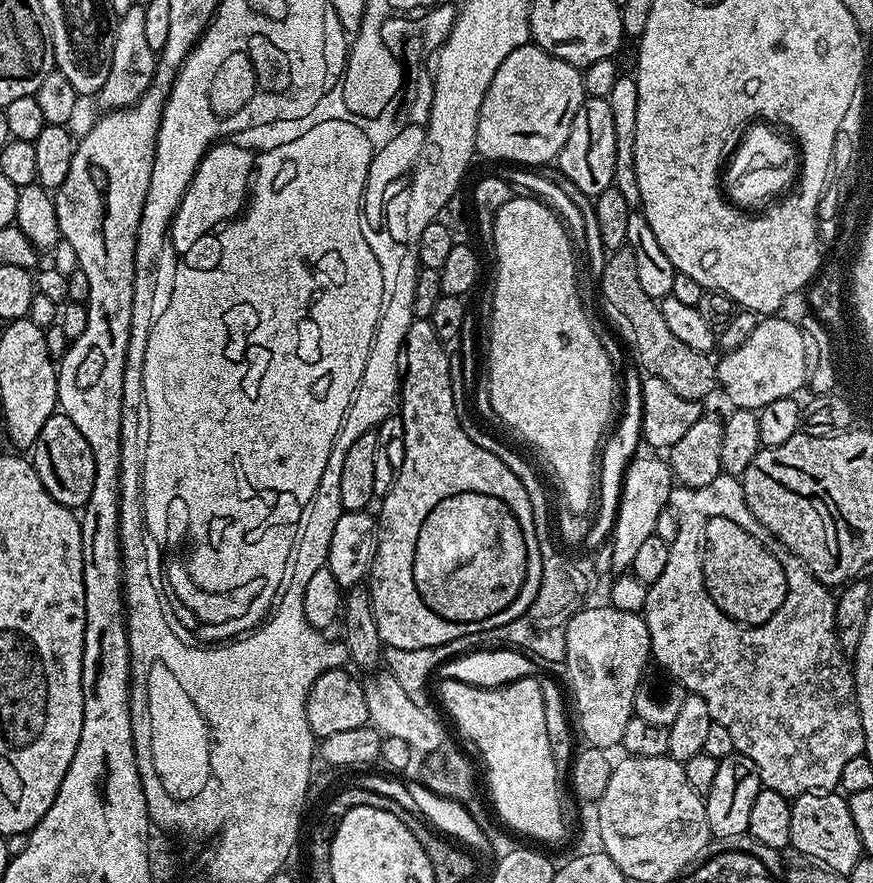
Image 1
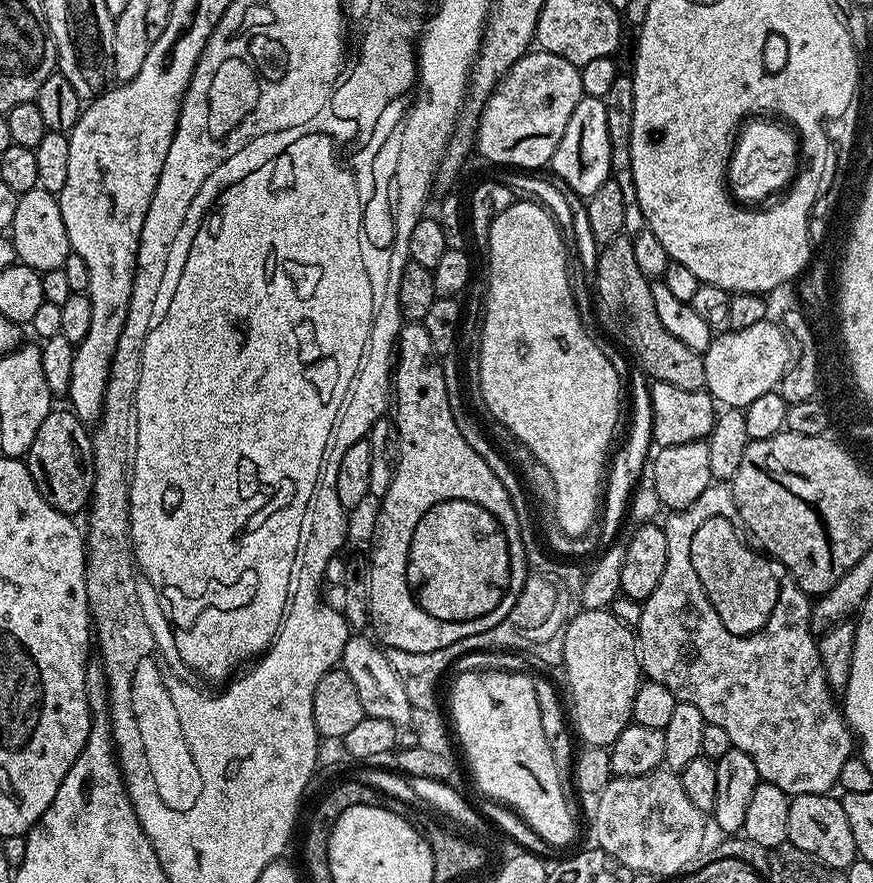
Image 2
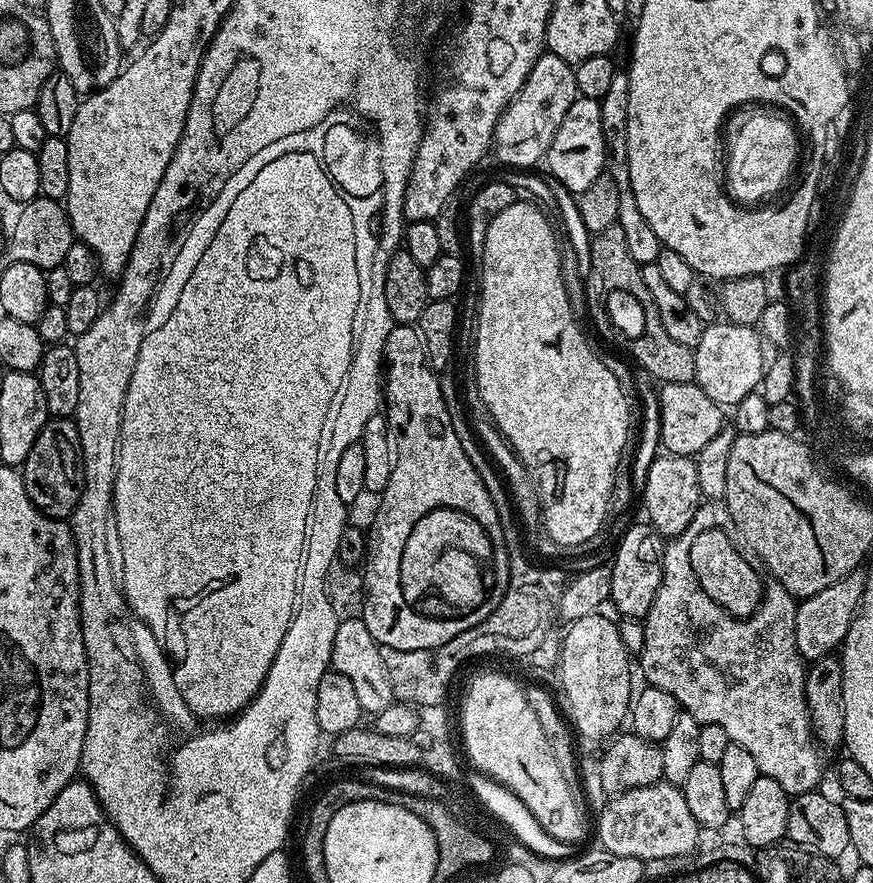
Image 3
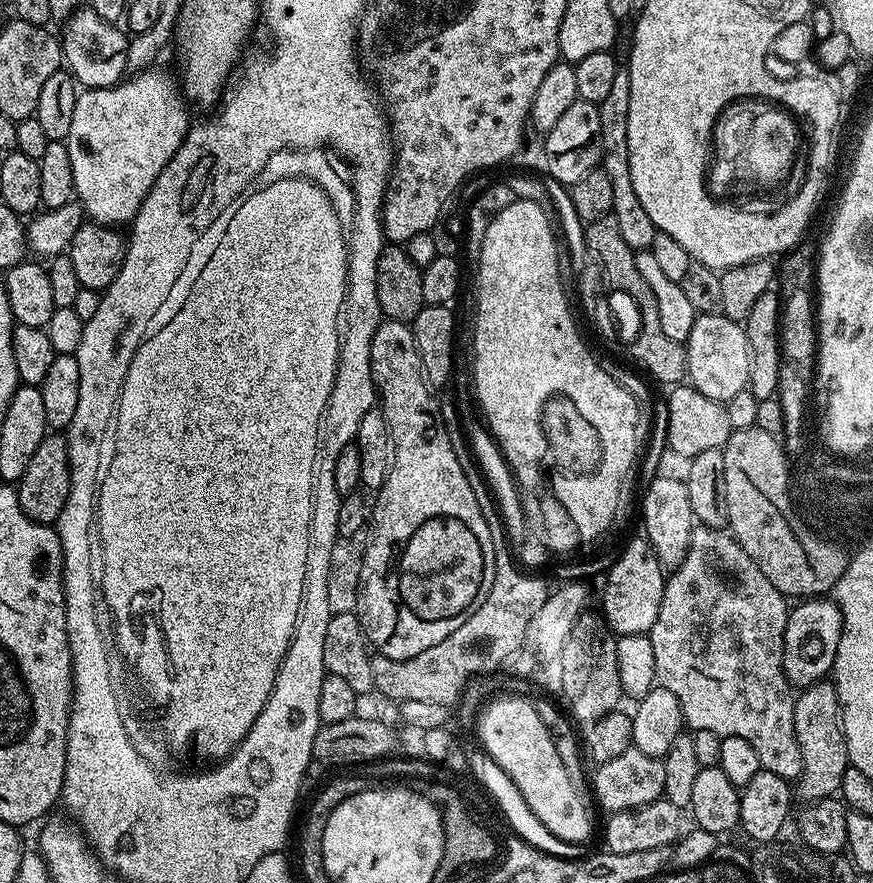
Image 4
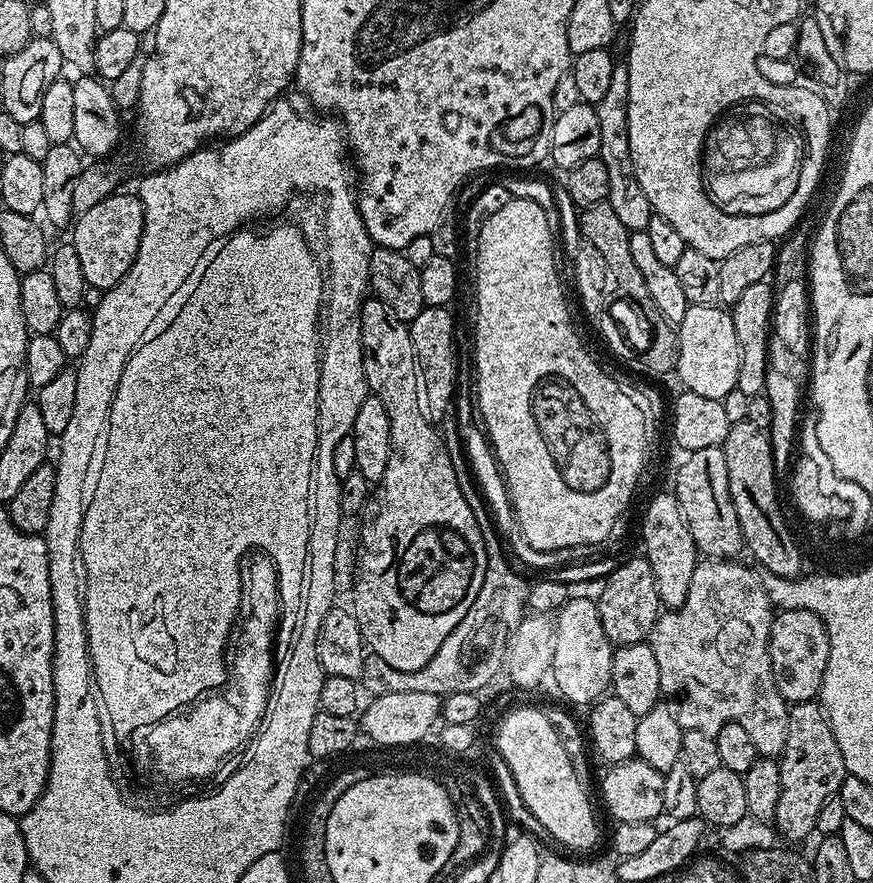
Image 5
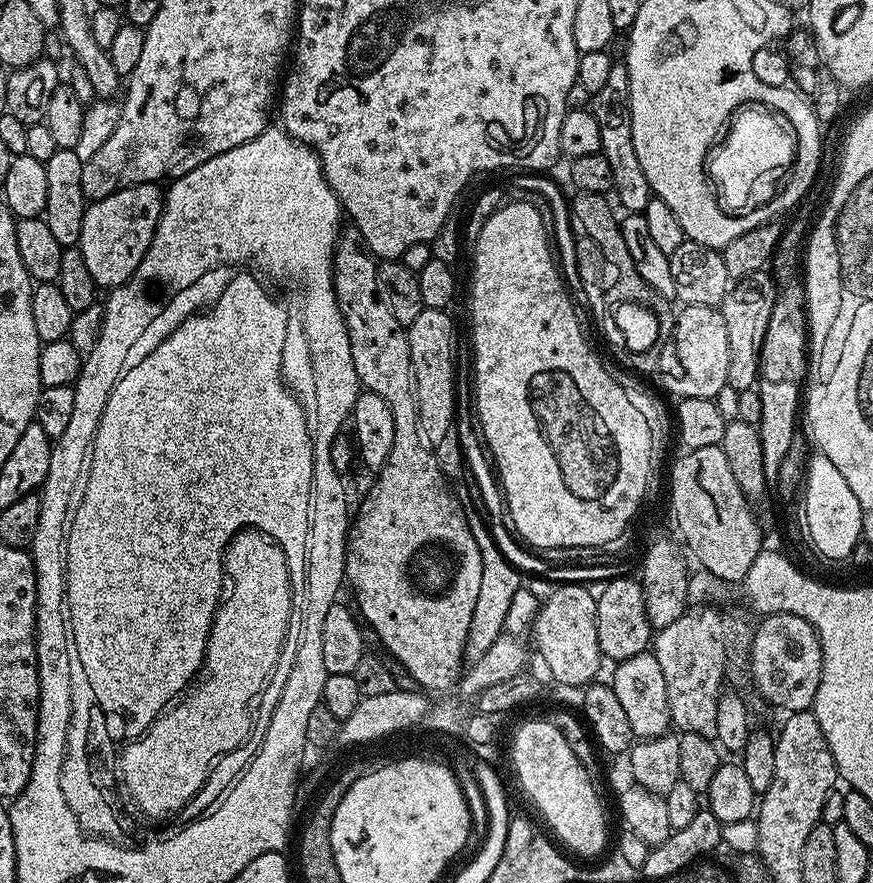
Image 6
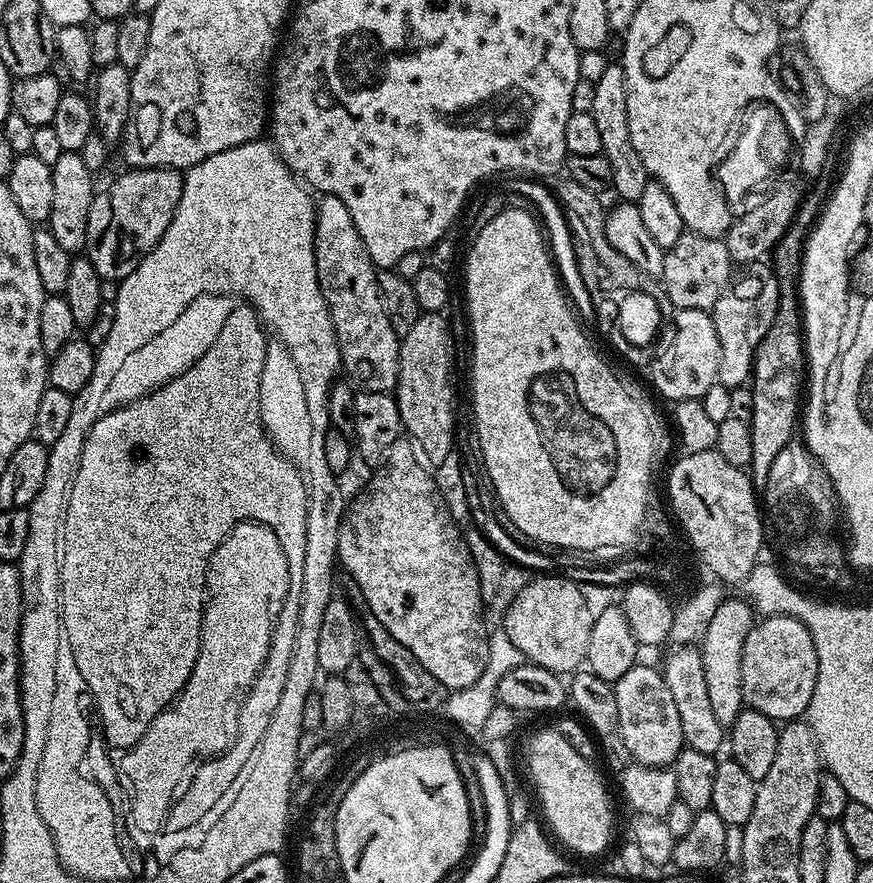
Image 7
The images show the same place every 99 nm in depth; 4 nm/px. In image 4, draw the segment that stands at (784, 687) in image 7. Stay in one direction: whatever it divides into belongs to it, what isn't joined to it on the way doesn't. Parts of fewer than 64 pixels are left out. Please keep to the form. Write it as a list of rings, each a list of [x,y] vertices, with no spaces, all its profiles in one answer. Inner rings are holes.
[[[804,598],[791,609],[784,635],[784,673],[797,689],[809,688],[814,682],[825,679],[834,666],[838,642],[842,638],[842,614],[831,598]]]

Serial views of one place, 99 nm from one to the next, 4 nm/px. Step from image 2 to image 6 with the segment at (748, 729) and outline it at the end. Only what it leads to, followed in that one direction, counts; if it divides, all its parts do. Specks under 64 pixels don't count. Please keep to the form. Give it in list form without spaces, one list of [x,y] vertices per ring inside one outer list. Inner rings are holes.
[[[696,606],[681,614],[677,621],[655,633],[650,645],[656,653],[658,666],[662,666],[662,675],[666,677],[666,698],[670,698],[672,722],[681,733],[693,732],[712,738],[716,735],[716,715],[718,698],[724,684],[724,667],[728,664],[728,651],[732,648],[732,639],[740,632],[740,624],[728,612],[716,606]]]

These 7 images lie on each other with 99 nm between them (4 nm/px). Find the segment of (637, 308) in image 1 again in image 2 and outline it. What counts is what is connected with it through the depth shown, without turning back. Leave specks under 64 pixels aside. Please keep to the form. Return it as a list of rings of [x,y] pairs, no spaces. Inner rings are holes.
[[[627,235],[614,238],[614,242],[599,249],[596,260],[597,282],[594,287],[599,303],[604,303],[612,312],[620,315],[620,328],[626,339],[636,351],[636,360],[645,373],[652,375],[653,381],[670,382],[681,390],[701,390],[706,382],[704,357],[699,352],[682,346],[666,326],[658,319],[658,310],[654,310],[654,294],[649,277],[638,270],[638,261],[634,259],[634,246]]]

